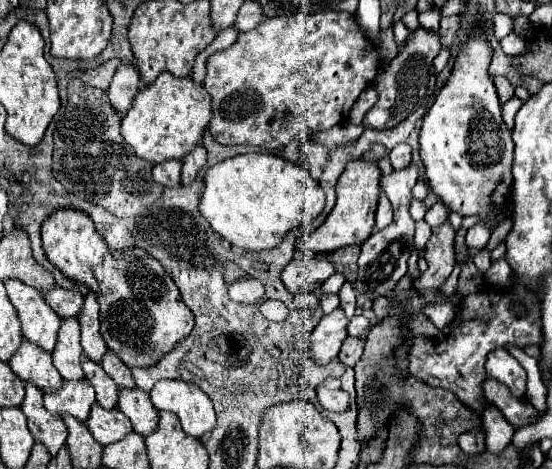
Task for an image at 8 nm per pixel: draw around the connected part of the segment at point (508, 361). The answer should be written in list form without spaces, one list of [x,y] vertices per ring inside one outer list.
[[[496,348],[494,352],[490,352],[486,362],[486,372],[488,372],[488,378],[496,378],[504,382],[516,398],[524,398],[526,372],[506,348]]]

